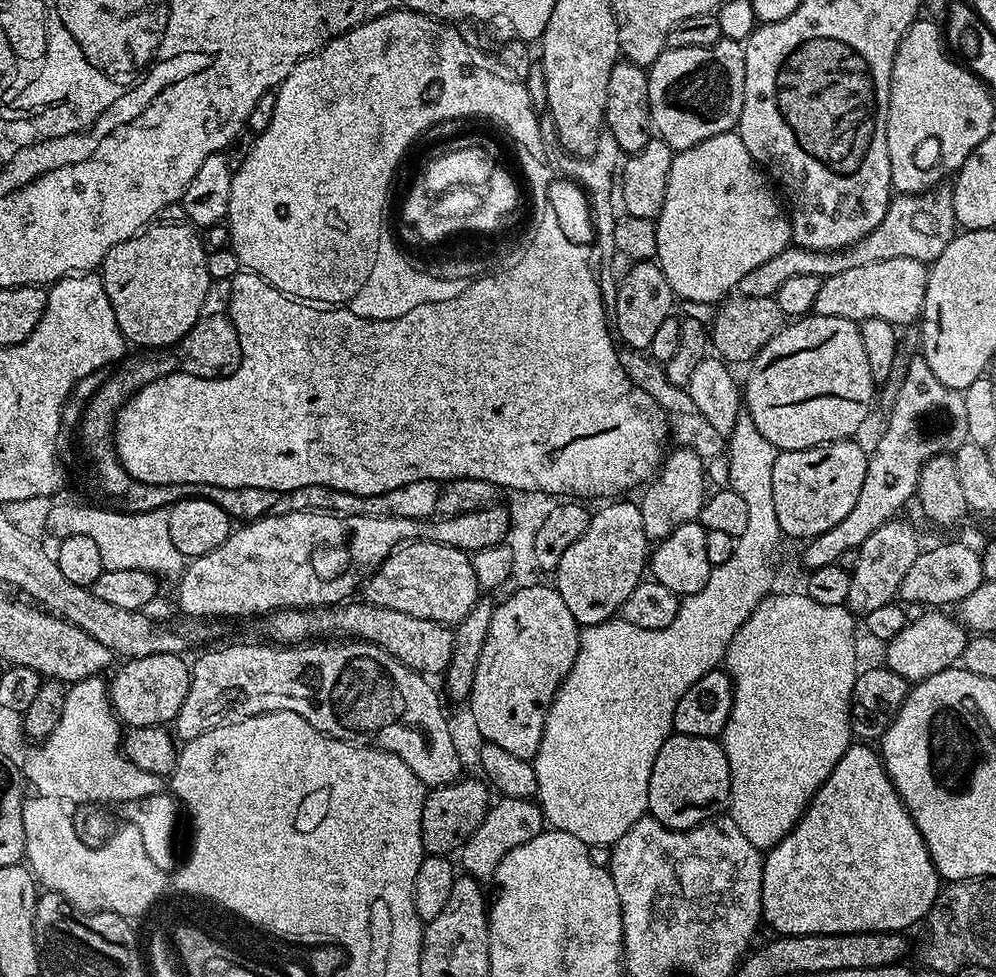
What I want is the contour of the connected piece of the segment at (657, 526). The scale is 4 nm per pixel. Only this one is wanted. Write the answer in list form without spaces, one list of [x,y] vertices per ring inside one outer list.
[[[676,446],[673,449],[673,452],[671,449],[665,455],[658,469],[658,479],[643,489],[644,497],[638,500],[642,526],[652,542],[664,540],[674,530],[678,530],[678,526],[693,523],[699,517],[706,499],[706,460],[691,448]]]

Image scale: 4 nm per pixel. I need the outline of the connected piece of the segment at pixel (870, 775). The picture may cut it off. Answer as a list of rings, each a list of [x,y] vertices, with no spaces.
[[[856,742],[830,770],[830,778],[814,794],[796,826],[763,857],[762,920],[781,936],[898,932],[925,919],[936,905],[942,878],[926,850],[926,842],[908,808],[896,793],[875,747]]]

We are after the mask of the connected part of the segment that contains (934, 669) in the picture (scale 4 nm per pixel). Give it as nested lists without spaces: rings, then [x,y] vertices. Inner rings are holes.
[[[928,610],[917,621],[908,622],[907,626],[900,633],[894,634],[894,638],[885,643],[885,660],[883,667],[889,668],[894,674],[902,674],[909,682],[919,682],[938,674],[942,670],[953,667],[959,661],[962,650],[968,645],[970,636],[963,624],[955,619],[947,620],[943,616],[943,611]]]

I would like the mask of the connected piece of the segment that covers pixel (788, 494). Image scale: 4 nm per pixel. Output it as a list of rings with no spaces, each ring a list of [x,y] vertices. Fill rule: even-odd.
[[[855,439],[835,440],[806,450],[777,451],[774,462],[774,510],[778,526],[785,537],[793,536],[807,542],[814,536],[826,534],[858,502],[862,482],[866,478],[869,453]]]

